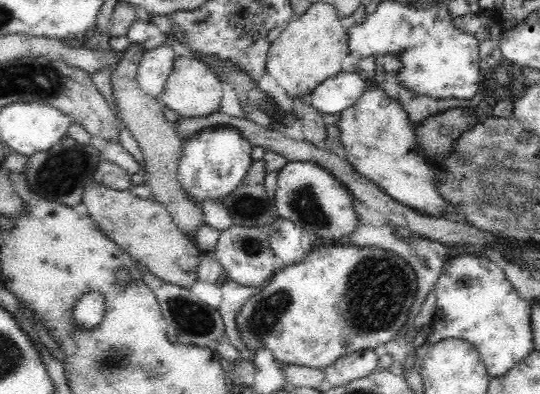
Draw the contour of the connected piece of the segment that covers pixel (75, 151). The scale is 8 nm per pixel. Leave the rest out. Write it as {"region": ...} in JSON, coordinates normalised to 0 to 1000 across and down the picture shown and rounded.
{"region":[[[117,345],[91,381],[76,381],[54,398],[46,429],[48,459],[65,492],[89,510],[139,525],[152,515],[154,485],[172,459],[187,404],[185,381],[176,373],[174,358],[150,365],[131,345]]]}

